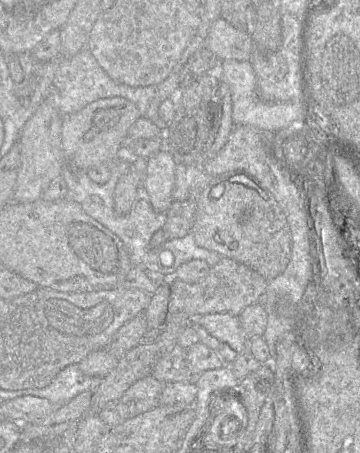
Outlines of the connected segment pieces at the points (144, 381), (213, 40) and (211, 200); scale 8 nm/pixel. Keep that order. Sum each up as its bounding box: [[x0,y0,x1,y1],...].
[[118,375,164,421],[204,17,253,61],[191,170,292,281]]

